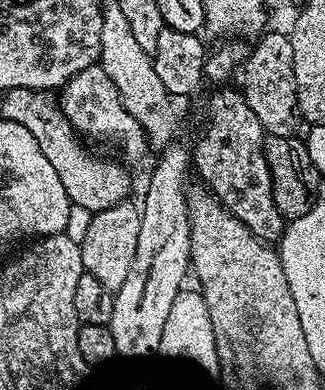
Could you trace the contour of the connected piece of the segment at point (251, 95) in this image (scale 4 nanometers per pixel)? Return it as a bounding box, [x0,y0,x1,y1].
[243,32,299,136]

